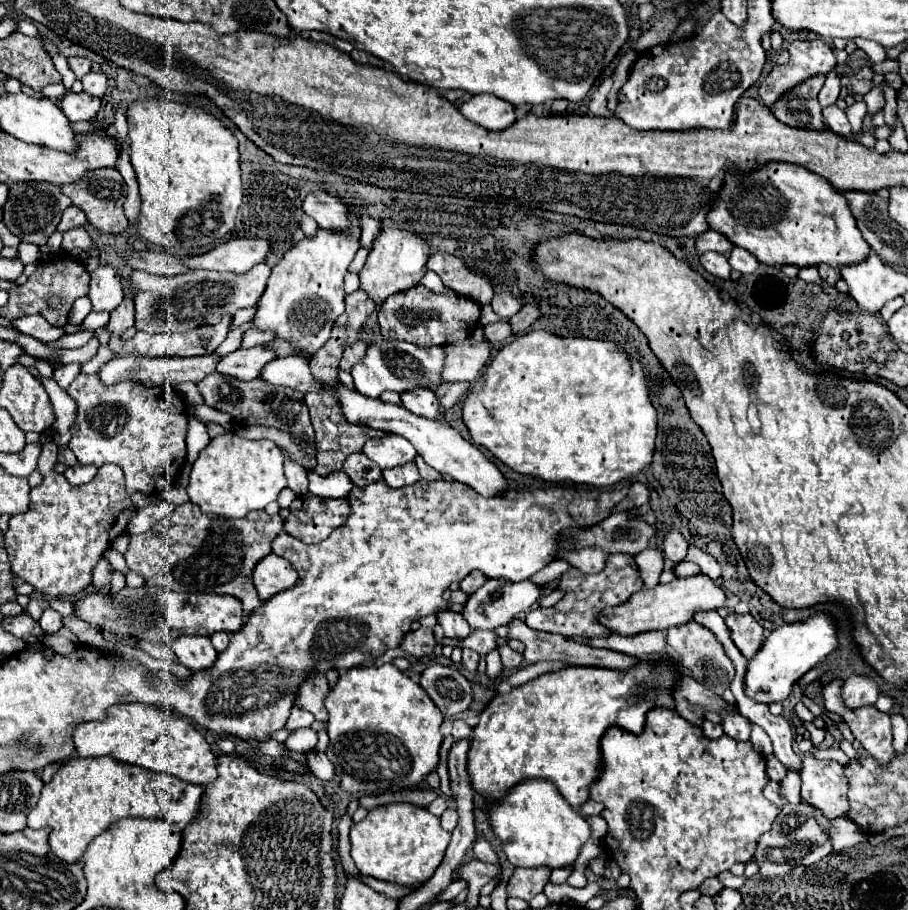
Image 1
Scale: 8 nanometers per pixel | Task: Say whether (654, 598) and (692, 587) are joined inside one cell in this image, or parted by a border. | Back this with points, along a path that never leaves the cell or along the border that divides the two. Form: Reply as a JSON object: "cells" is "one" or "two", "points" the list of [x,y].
{"cells":"one","points":[[673,596]]}

